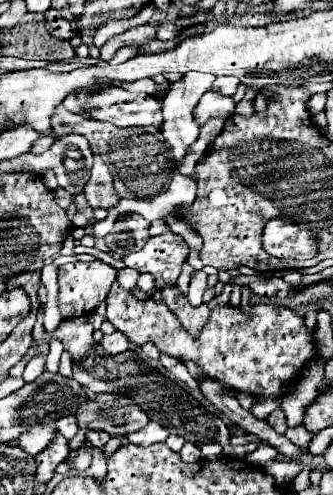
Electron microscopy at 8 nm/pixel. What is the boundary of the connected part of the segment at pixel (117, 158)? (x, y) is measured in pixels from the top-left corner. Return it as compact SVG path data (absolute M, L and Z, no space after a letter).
M62 104L54 110L52 130L60 132L62 135L76 133L84 136L90 142L92 150L98 156L102 156L102 160L108 164L110 174L114 178L116 194L120 198L150 200L150 198L166 192L170 186L172 174L176 170L176 162L170 154L170 146L164 142L160 132L148 134L146 128L132 128L132 142L128 142L128 138L124 138L122 130L118 130L116 126L72 114Z

